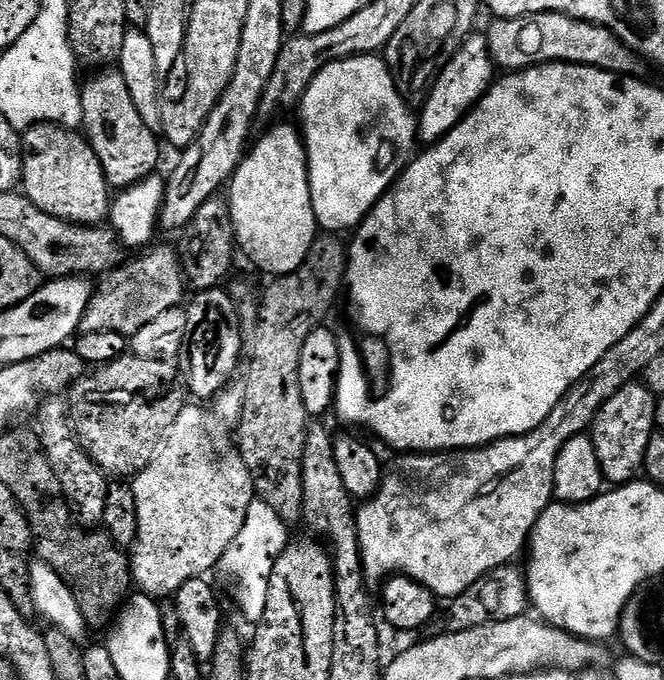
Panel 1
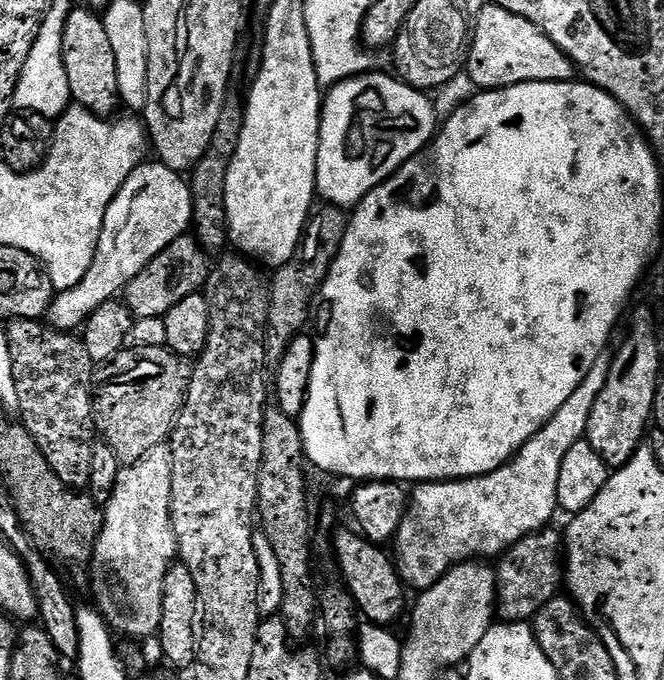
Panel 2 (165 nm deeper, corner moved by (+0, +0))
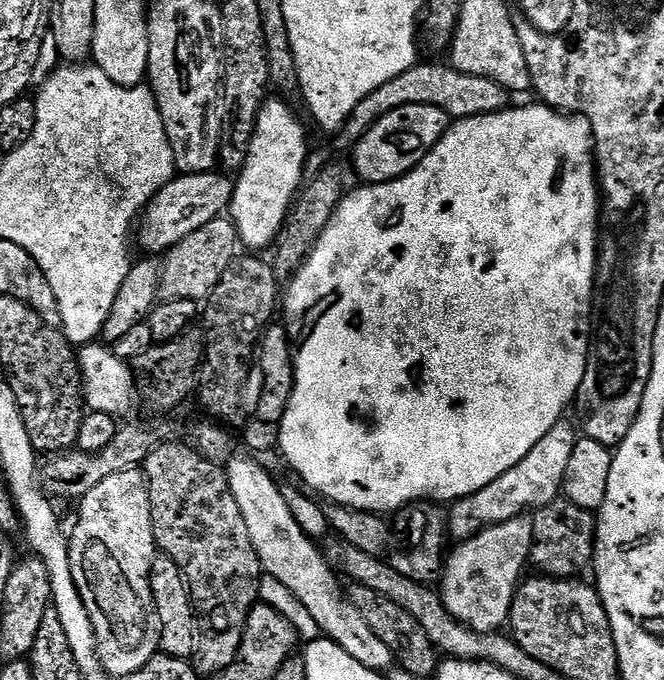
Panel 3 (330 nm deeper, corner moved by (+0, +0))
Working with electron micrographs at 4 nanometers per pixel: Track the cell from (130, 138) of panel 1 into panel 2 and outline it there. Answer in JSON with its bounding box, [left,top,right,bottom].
[62,6,122,117]

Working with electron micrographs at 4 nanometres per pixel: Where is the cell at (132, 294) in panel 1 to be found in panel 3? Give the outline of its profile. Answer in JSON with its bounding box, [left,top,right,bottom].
[160,214,238,301]

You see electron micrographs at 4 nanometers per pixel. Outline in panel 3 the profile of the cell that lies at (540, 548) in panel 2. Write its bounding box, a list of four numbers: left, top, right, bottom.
[530,498,596,580]

